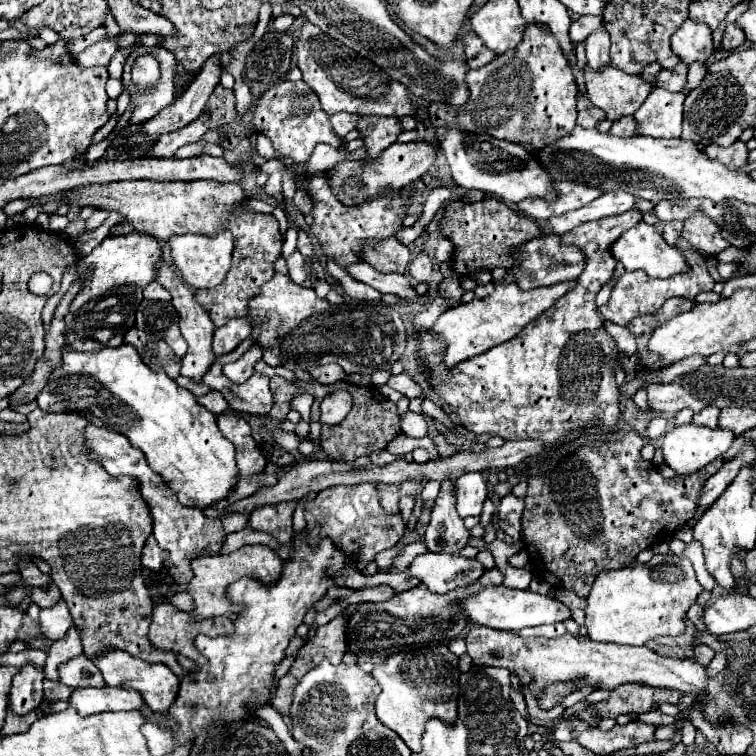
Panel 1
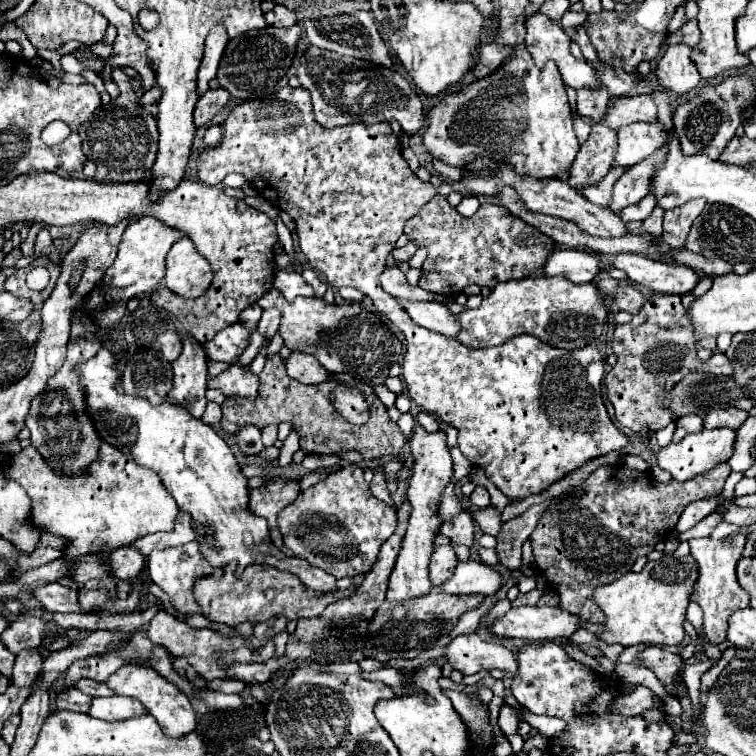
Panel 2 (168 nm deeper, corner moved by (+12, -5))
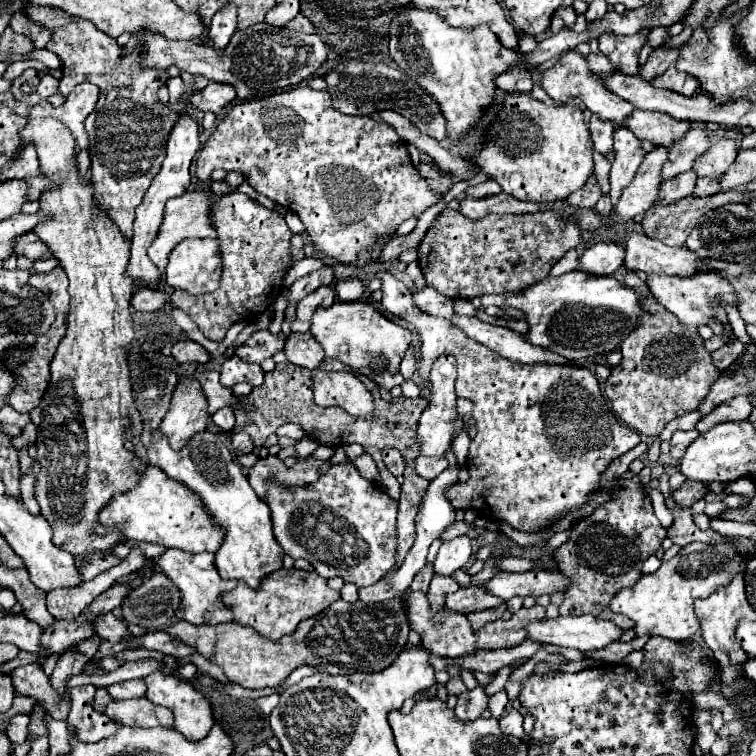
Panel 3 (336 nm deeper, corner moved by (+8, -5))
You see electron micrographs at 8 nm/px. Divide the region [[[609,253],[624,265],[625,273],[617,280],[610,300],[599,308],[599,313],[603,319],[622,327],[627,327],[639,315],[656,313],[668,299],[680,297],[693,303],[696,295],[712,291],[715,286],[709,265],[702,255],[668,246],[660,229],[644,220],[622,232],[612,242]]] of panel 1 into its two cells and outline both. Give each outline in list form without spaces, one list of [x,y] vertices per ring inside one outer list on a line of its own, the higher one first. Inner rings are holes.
[[[640,220],[627,231],[622,232],[612,242],[609,253],[617,262],[624,265],[625,271],[645,271],[649,277],[666,278],[688,271],[688,264],[682,255],[681,249],[668,246],[660,229],[648,225],[644,220]]]
[[[681,250],[681,252],[689,268],[685,273],[666,278],[655,278],[649,277],[648,274],[645,274],[645,271],[641,270],[625,271],[620,279],[617,280],[616,285],[614,285],[614,290],[608,303],[599,308],[602,318],[608,319],[616,325],[627,327],[628,323],[632,322],[632,319],[639,315],[656,313],[668,299],[680,297],[693,303],[696,295],[702,293],[702,291],[712,291],[715,282],[705,258],[702,255],[693,253],[691,250]]]

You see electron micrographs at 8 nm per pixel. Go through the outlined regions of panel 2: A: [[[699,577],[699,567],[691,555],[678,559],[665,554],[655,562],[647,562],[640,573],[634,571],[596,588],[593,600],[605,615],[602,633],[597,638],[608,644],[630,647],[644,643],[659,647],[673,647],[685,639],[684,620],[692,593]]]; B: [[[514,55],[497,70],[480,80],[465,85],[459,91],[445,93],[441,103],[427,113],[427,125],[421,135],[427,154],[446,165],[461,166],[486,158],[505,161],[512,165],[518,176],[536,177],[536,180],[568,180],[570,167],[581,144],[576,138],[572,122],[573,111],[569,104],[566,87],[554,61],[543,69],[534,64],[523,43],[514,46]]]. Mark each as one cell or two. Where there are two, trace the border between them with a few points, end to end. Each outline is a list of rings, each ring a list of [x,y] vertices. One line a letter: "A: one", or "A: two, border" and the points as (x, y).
A: one
B: one

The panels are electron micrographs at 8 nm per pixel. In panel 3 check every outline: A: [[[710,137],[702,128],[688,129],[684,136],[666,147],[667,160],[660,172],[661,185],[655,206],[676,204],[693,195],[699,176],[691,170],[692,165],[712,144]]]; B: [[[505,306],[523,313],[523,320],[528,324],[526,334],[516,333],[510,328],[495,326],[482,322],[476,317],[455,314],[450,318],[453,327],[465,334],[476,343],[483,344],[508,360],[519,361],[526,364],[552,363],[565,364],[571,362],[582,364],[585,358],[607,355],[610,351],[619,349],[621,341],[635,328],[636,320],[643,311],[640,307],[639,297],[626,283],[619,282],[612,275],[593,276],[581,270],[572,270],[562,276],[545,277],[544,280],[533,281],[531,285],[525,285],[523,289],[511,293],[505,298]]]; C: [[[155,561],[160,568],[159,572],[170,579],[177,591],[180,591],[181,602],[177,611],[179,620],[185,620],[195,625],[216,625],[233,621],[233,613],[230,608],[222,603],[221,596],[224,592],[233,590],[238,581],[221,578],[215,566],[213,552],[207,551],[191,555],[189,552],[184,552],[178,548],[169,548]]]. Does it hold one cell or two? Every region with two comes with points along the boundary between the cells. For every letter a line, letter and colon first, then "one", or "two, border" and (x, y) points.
A: two, border (690, 170), (687, 169), (674, 177), (661, 181)
B: two, border (523, 335), (529, 343), (545, 347), (549, 351), (563, 355), (569, 361)
C: one

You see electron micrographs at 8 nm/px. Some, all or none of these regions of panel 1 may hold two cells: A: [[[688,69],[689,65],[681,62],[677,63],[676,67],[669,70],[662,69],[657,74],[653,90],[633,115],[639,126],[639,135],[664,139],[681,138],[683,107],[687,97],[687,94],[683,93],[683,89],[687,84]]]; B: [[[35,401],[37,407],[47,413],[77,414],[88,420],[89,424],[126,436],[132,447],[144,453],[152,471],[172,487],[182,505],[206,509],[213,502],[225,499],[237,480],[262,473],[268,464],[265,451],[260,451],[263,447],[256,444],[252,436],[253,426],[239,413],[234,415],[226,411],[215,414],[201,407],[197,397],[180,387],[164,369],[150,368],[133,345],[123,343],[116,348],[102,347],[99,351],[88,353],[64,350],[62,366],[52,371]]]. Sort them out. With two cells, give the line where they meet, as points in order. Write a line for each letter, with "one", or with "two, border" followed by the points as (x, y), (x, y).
A: two, border (654, 85), (668, 90), (682, 92)
B: two, border (216, 414), (217, 428), (234, 448), (237, 479)

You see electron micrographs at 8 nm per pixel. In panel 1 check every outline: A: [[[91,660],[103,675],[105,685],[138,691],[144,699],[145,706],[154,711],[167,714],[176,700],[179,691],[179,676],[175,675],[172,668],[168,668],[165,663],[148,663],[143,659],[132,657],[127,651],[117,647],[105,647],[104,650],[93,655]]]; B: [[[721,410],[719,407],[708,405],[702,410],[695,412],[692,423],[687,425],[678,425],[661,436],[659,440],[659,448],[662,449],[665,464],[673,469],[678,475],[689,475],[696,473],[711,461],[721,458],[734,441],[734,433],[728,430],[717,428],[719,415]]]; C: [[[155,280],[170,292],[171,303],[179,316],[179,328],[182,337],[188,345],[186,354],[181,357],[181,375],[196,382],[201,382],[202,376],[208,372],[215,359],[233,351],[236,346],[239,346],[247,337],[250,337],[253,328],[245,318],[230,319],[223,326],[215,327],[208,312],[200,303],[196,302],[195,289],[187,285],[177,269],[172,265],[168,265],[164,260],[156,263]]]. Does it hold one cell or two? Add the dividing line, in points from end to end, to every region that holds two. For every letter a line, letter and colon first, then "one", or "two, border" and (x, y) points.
A: one
B: two, border (692, 423), (704, 425), (716, 428)
C: two, border (215, 327), (211, 337), (211, 348), (216, 357)

